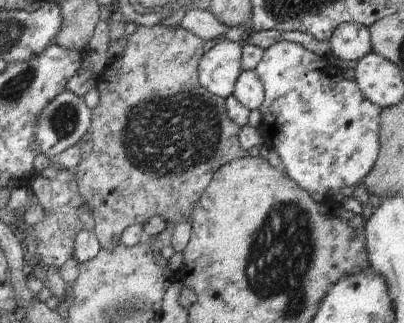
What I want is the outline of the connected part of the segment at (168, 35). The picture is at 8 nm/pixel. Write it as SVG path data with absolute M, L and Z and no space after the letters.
M154 25L151 27L137 26L136 30L127 36L127 45L124 54L120 58L110 60L104 72L98 81L97 88L100 91L101 102L91 110L91 124L87 135L80 138L77 143L82 150L82 160L77 164L74 170L76 180L78 181L78 192L86 206L90 209L90 214L94 218L95 229L94 236L98 239L101 248L112 252L120 244L120 236L126 228L134 224L144 225L151 216L160 216L166 223L178 222L184 216L190 216L198 200L202 198L202 193L206 186L212 181L218 168L228 162L232 162L233 157L241 157L245 154L239 144L240 126L237 126L226 114L225 100L210 93L210 90L204 89L200 85L198 66L200 58L204 53L204 41L186 30L182 26L165 27Z

